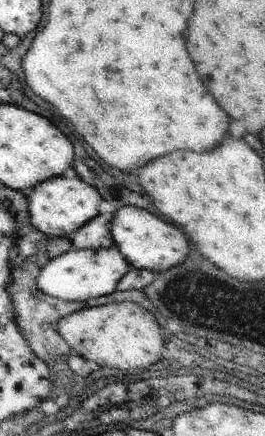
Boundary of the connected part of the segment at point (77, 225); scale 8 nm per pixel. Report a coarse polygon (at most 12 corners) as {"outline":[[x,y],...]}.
{"outline":[[79,177],[33,188],[30,223],[67,238],[100,215],[103,197]]}

